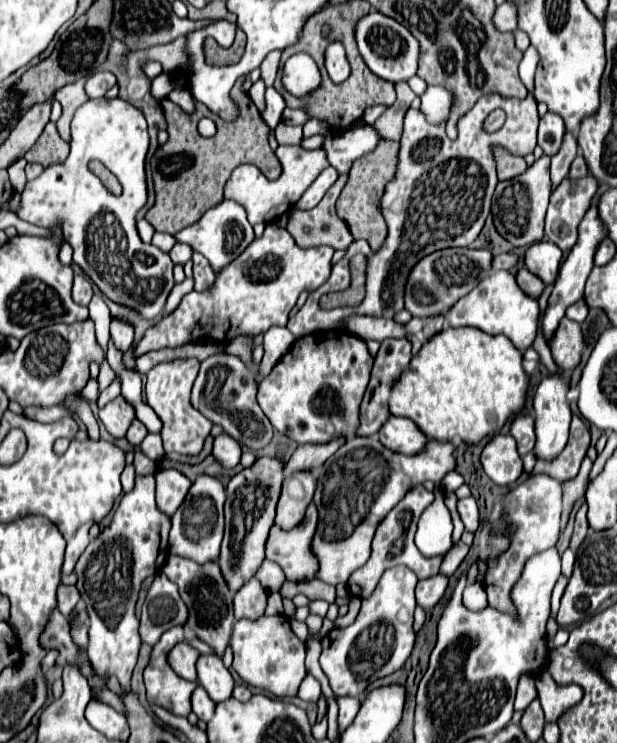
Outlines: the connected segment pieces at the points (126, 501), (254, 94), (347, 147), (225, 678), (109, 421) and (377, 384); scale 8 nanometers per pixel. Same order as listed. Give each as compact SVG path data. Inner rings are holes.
M145 475L145 477L135 477L135 487L133 487L133 491L129 491L129 493L125 493L123 497L121 497L121 501L119 501L119 507L115 509L115 515L113 515L113 519L111 519L111 523L99 533L99 537L97 539L93 539L89 545L87 545L87 549L83 551L83 559L81 559L81 563L85 563L85 569L87 569L87 565L91 567L91 569L95 569L95 571L91 571L89 573L89 583L91 585L95 585L95 589L85 589L85 597L81 597L83 601L85 601L85 607L87 607L87 613L89 613L89 621L91 621L91 627L89 627L89 647L87 647L87 655L91 657L91 665L95 667L95 679L91 679L89 681L89 685L91 685L91 689L103 689L105 687L105 683L103 683L103 675L115 675L117 679L119 679L119 683L123 683L123 687L129 687L129 681L131 681L131 673L133 673L133 667L135 667L135 663L137 663L137 653L139 653L139 647L141 647L141 639L139 639L139 619L137 619L137 615L135 615L135 605L137 605L137 599L139 599L139 589L141 589L141 583L147 579L147 577L151 577L151 575L157 575L159 571L161 571L161 567L163 567L163 563L165 563L165 553L163 553L163 543L167 543L167 535L169 535L169 529L171 529L171 519L165 515L165 513L161 513L159 509L157 509L157 505L155 505L155 477L153 475ZM105 547L109 547L109 563L105 561L97 561L97 559L103 559L103 555L105 555Z
M262 79L256 81L255 85L252 85L251 89L249 89L249 97L257 105L259 111L265 109L265 83Z
M371 125L355 127L349 131L343 131L339 135L329 135L323 141L323 149L327 153L327 161L339 171L349 173L351 163L357 155L363 155L367 151L375 149L375 143L379 143L379 135Z
M199 655L197 659L197 683L209 693L209 697L219 703L229 699L235 687L231 673L225 669L223 661L213 655Z
M119 395L113 401L109 401L103 409L99 409L99 419L107 427L107 431L115 439L119 439L119 437L125 437L127 427L135 419L135 409L133 409L133 405L125 397Z
M385 339L381 343L381 349L375 357L375 365L371 371L369 387L367 387L363 403L359 407L359 427L357 427L355 435L371 437L379 431L379 425L383 425L391 417L391 413L387 411L387 399L391 393L391 383L397 379L397 375L403 373L403 369L407 367L407 361L411 361L411 343L407 339Z

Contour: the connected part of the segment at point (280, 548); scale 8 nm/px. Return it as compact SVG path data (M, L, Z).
M311 503L305 519L291 531L283 531L273 525L265 545L265 557L275 561L289 581L301 581L309 573L315 573L315 555L311 555L311 537L317 527L317 509Z

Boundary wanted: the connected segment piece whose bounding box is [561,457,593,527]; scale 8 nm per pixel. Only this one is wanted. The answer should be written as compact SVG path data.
M585 457L583 459L583 465L581 465L579 475L577 475L575 479L571 479L571 481L565 481L565 483L563 483L563 491L565 491L565 495L563 495L563 499L565 499L565 511L563 511L561 527L565 527L565 525L567 525L567 517L569 517L571 509L573 509L573 505L575 505L575 501L577 501L579 497L583 497L583 495L585 495L585 487L587 487L587 477L589 477L591 465L593 465L593 461L591 461L589 457Z

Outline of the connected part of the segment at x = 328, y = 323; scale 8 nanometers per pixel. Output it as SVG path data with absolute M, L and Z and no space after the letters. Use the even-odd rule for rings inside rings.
M531 93L525 99L499 99L497 95L485 95L467 115L463 115L463 119L459 119L457 141L451 141L445 135L445 127L431 127L423 119L423 113L419 109L409 109L405 113L403 135L399 141L397 171L379 199L379 207L387 223L387 237L383 245L377 251L365 245L364 240L355 240L353 245L349 245L345 255L333 267L327 283L309 293L299 313L289 319L287 329L295 337L303 337L319 329L335 329L339 327L339 321L349 315L373 315L391 319L395 313L399 313L403 309L403 287L407 275L411 267L419 261L419 257L429 255L437 249L469 247L481 233L483 223L491 211L491 197L497 185L491 145L503 145L513 155L521 157L533 153L537 145L537 123L537 101ZM495 109L503 109L507 115L503 129L495 133L485 133L483 121ZM453 159L457 163L449 163ZM469 161L477 165L469 165ZM358 253L367 257L367 295L355 307L321 309L319 297L323 293L349 287L347 263Z

